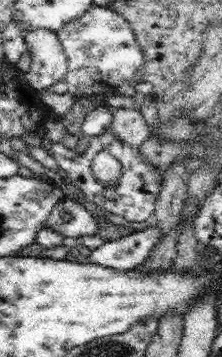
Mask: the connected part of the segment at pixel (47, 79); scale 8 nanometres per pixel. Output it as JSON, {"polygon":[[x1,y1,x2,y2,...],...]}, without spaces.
{"polygon":[[39,27,23,32,23,38,33,60,30,71,23,75,31,88,35,91,45,89,65,78,68,71,67,54,55,31]]}

